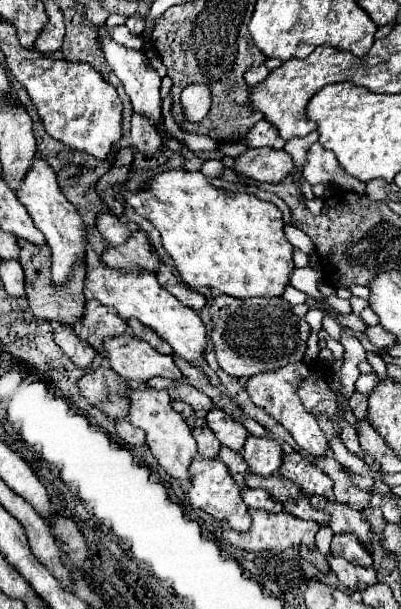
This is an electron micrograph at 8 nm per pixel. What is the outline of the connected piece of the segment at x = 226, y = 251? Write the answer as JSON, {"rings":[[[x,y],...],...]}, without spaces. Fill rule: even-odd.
{"rings":[[[164,169],[158,171],[138,193],[126,193],[124,201],[148,219],[162,235],[162,247],[174,259],[182,281],[190,287],[212,287],[220,293],[246,297],[280,297],[288,285],[292,263],[292,245],[284,233],[282,213],[274,203],[260,201],[252,193],[232,193],[218,189],[202,171]]]}

